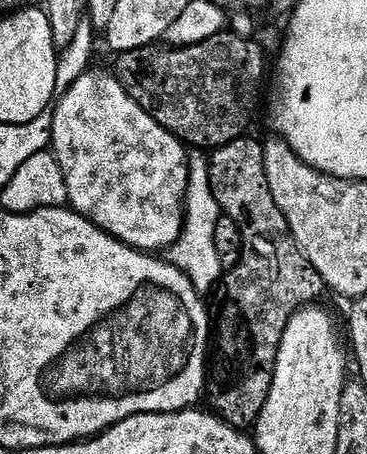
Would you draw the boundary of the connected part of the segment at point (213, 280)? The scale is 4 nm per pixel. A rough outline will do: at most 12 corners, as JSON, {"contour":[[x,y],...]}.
{"contour":[[189,159],[182,234],[168,258],[200,292],[224,274],[210,167]]}

